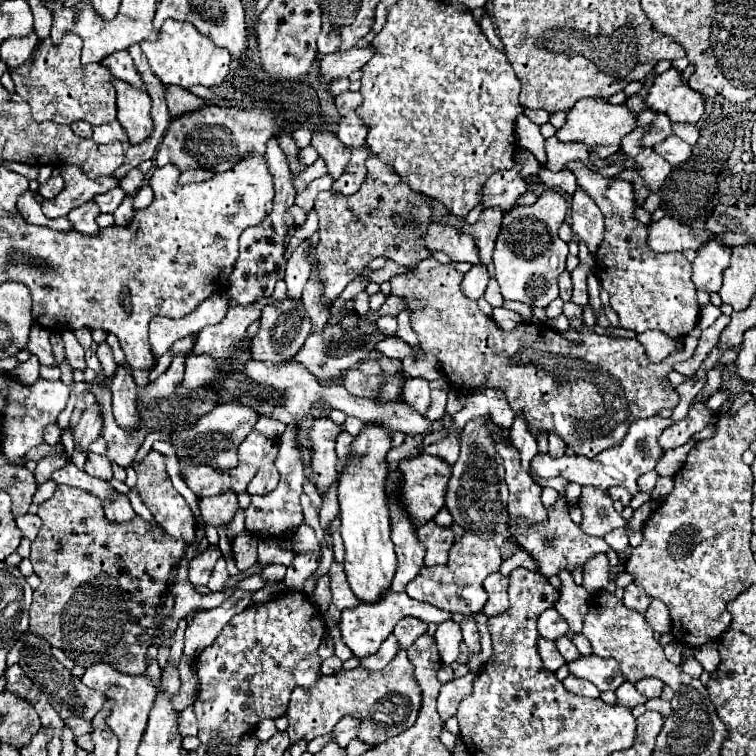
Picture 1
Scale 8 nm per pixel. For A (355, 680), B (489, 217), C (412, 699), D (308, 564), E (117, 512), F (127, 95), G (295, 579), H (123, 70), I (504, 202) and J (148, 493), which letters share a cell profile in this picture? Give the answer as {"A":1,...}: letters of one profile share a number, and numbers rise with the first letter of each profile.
{"A":1,"B":2,"C":1,"D":3,"E":4,"F":5,"G":3,"H":6,"I":7,"J":8}

